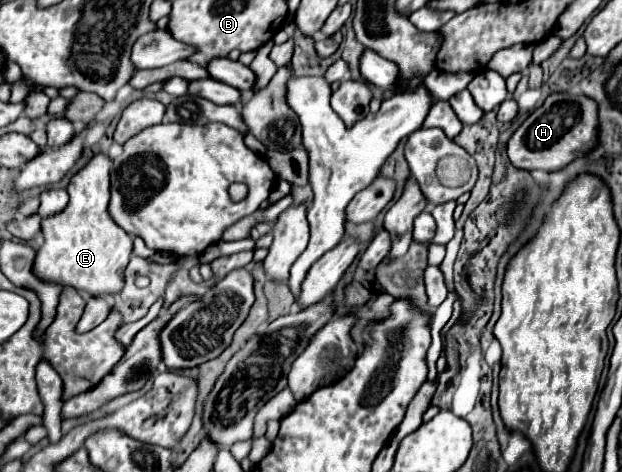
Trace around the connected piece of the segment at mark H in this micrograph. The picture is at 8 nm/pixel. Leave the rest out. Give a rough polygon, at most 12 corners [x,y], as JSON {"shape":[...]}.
{"shape":[[555,93],[507,143],[525,171],[559,171],[597,145],[597,103]]}

